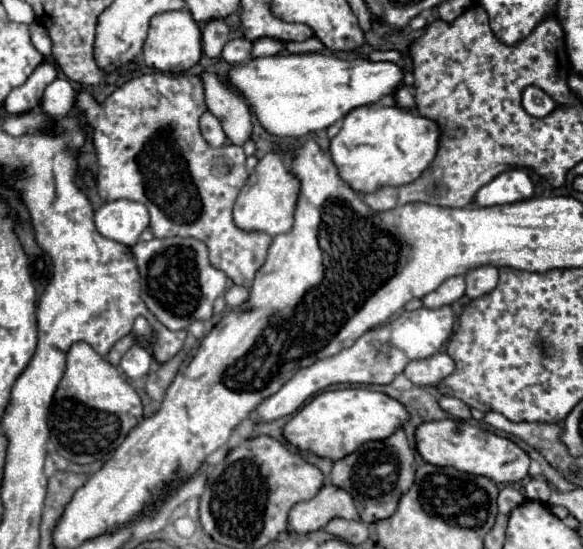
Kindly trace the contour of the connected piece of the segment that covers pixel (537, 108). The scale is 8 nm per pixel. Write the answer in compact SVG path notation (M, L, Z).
M527 87L523 93L523 107L533 117L547 117L551 111L555 111L557 105L539 87Z

